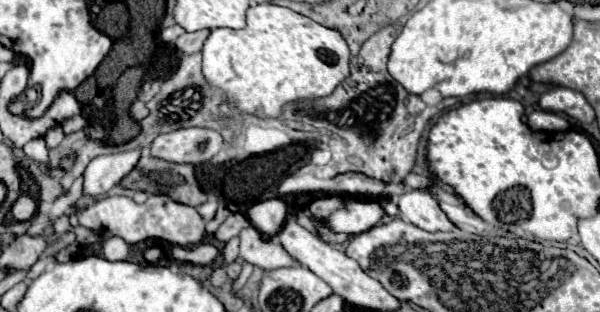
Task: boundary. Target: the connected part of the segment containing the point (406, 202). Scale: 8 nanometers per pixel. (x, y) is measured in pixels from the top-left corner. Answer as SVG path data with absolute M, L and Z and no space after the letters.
M412 190L410 194L402 194L396 204L400 210L400 218L404 222L412 222L414 226L426 232L454 230L446 214L438 208L438 202L434 200L434 196L426 190Z

